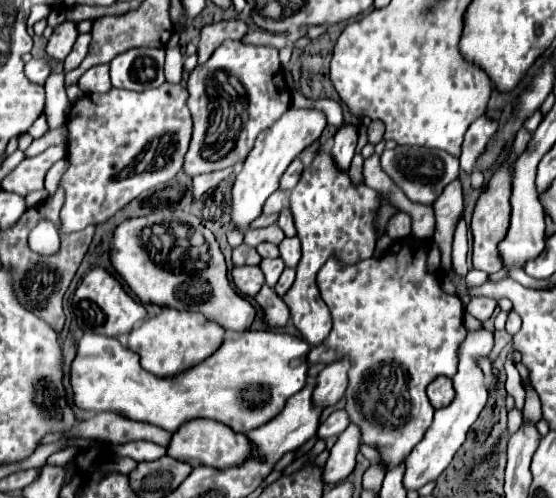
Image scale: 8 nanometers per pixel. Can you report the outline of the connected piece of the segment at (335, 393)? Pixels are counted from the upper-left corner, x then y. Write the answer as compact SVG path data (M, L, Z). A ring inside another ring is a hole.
M348 358L326 364L326 368L316 378L314 402L318 406L332 408L348 388Z

